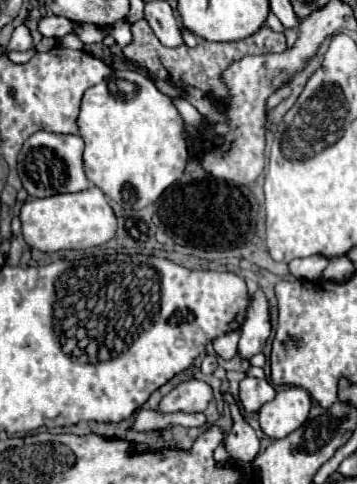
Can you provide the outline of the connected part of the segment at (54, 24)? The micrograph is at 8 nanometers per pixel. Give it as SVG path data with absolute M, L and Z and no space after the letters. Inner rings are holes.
M45 16L39 20L39 32L43 36L53 36L53 38L63 38L65 34L73 32L73 22L63 16Z

